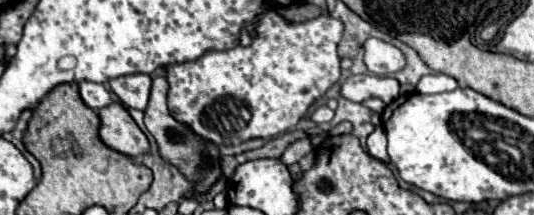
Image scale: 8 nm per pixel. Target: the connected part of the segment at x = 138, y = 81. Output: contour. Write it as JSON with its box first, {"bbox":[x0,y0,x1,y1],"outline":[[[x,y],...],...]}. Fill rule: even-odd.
{"bbox":[108,74,152,110],"outline":[[[132,74],[132,76],[118,76],[108,82],[110,90],[128,106],[136,110],[144,110],[150,98],[152,78],[148,74]]]}

